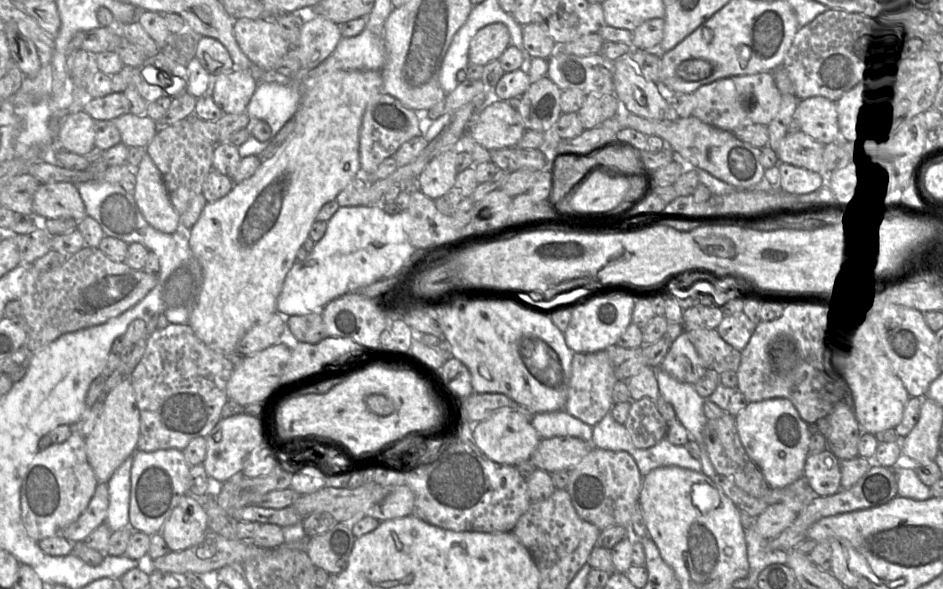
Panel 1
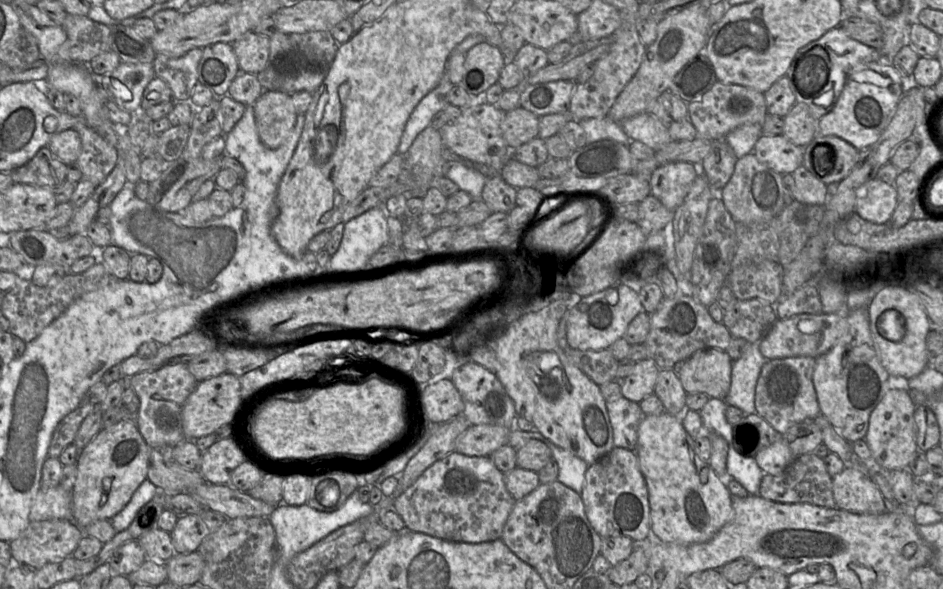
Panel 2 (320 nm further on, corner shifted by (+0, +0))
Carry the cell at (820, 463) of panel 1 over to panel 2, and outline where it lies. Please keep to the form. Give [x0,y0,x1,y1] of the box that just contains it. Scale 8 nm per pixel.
[832,465,890,514]

